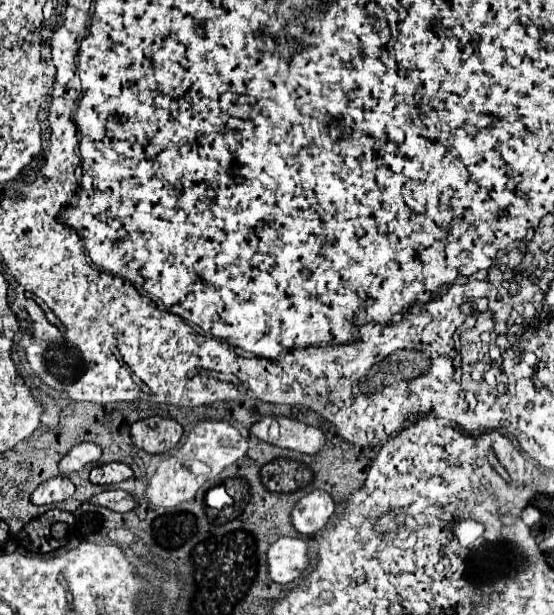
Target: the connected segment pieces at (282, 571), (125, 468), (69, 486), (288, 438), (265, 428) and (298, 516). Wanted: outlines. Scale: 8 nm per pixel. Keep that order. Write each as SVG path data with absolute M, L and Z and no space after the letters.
M281 537L271 545L269 557L269 575L275 583L291 583L299 579L307 569L311 557L307 541L301 537Z
M107 463L103 467L95 467L89 475L89 479L97 485L111 485L133 477L133 471L127 463Z
M59 475L55 479L49 479L45 483L41 483L33 495L31 495L31 503L33 505L45 505L45 503L57 503L57 501L65 501L75 493L75 485L71 483L69 477Z
M277 417L281 425L281 437L275 441L279 447L303 451L303 453L317 453L325 443L325 433L319 427L311 427L291 417Z
M267 415L267 417L263 417L261 421L253 423L253 425L251 425L251 435L267 441L267 439L269 439L269 423L271 423L271 415Z
M311 491L293 507L291 519L293 527L303 535L313 535L321 531L331 515L335 513L335 501L327 491Z

